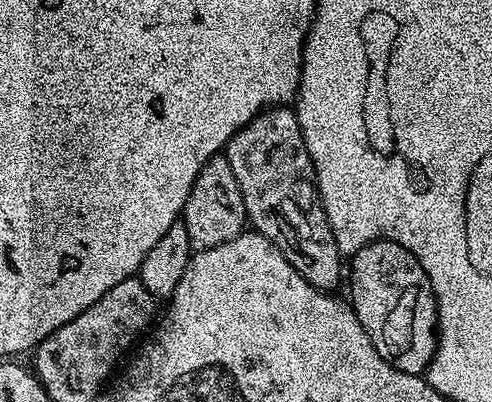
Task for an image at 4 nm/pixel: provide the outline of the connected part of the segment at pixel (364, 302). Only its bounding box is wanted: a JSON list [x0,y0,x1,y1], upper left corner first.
[350,240,439,356]

